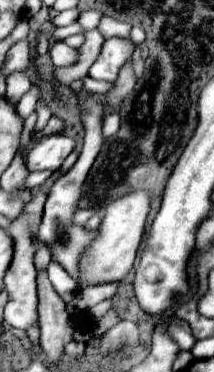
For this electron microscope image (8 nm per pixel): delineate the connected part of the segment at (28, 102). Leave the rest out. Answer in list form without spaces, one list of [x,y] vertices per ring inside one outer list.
[[[33,84],[31,89],[22,96],[21,100],[16,105],[16,110],[23,120],[35,111],[37,102],[41,98],[40,88],[36,84]]]

